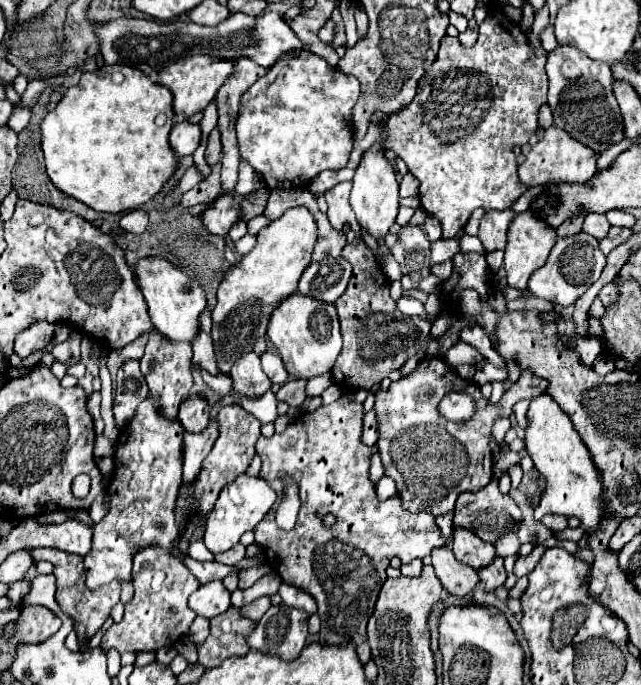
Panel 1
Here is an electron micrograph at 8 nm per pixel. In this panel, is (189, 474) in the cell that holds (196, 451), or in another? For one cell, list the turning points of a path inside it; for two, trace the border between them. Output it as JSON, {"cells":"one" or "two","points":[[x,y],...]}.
{"cells":"one","points":[[190,462]]}

